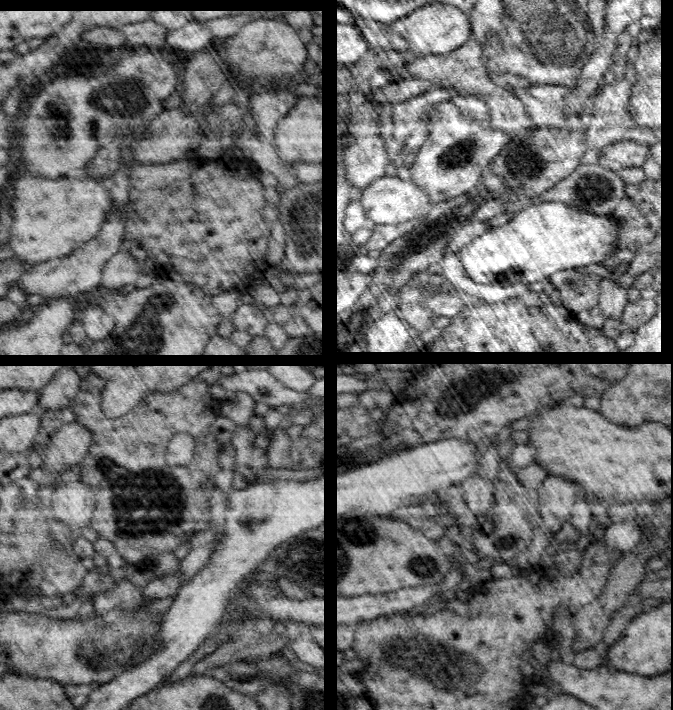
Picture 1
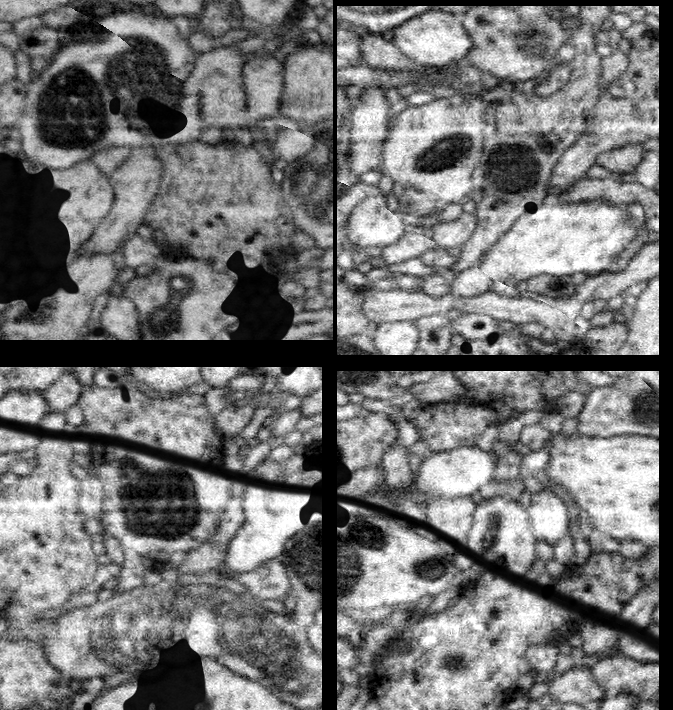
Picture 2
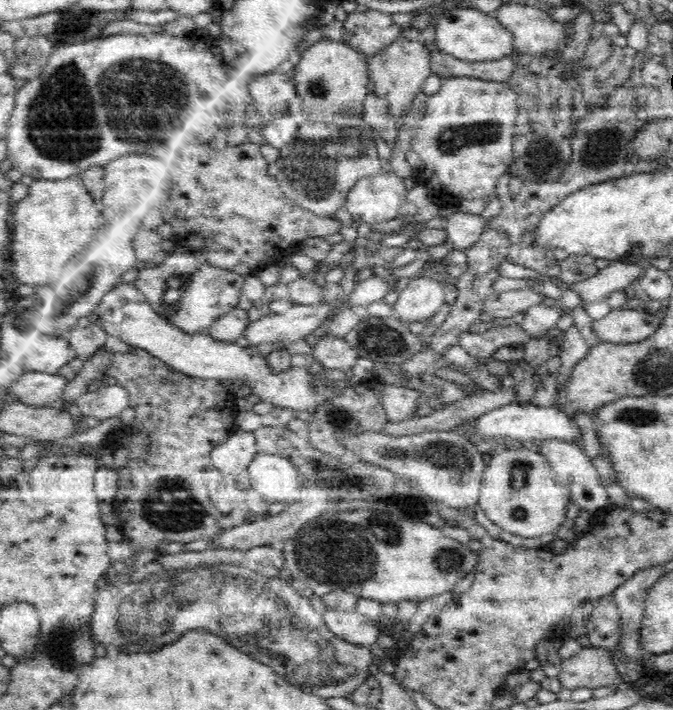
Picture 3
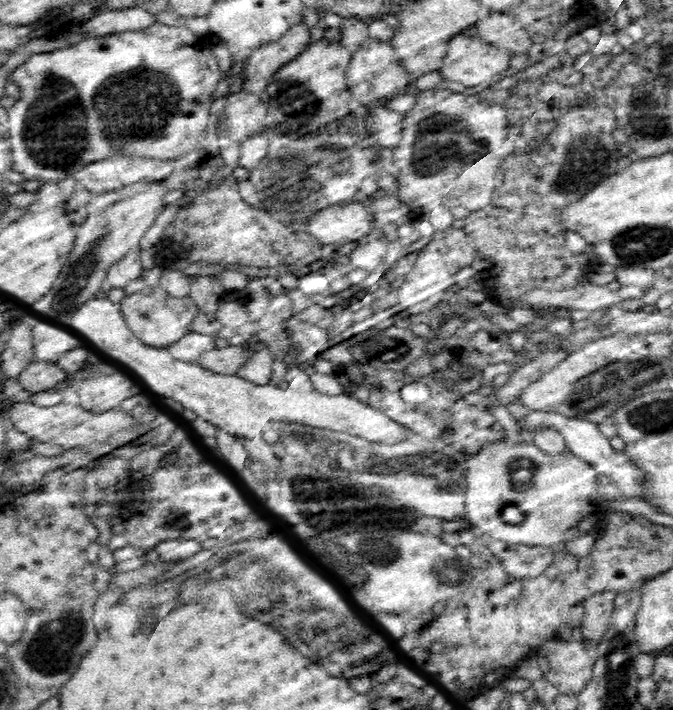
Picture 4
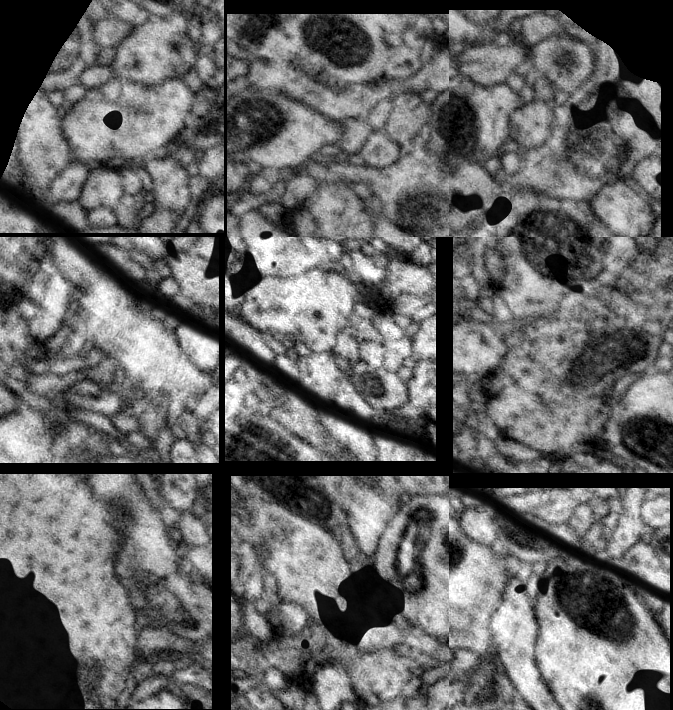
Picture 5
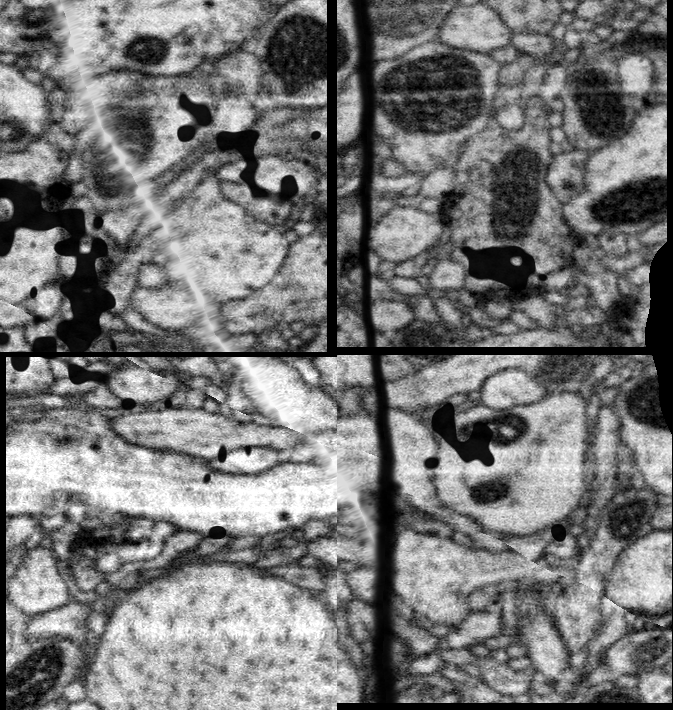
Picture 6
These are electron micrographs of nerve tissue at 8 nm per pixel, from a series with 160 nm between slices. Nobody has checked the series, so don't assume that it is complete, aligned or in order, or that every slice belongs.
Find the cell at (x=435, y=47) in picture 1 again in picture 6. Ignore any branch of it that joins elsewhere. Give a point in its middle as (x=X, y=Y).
(x=476, y=28)

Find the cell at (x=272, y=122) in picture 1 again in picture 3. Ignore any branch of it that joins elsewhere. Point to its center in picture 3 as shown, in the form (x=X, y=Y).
(x=273, y=93)

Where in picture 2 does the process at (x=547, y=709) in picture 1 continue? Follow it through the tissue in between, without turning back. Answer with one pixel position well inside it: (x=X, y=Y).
(x=576, y=686)

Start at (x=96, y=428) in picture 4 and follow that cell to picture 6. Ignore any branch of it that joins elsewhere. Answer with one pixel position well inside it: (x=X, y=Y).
(x=201, y=435)

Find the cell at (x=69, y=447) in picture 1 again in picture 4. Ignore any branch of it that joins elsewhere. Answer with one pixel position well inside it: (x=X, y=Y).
(x=104, y=394)

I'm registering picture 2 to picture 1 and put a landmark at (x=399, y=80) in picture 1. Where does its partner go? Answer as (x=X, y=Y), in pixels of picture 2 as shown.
(x=387, y=87)

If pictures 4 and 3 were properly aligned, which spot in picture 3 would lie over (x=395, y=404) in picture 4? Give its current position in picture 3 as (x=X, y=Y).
(x=404, y=394)

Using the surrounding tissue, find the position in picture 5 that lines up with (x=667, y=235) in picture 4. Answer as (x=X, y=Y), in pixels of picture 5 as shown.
(x=669, y=451)

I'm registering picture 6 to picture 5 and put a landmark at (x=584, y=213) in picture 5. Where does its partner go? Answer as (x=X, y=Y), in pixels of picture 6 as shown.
(x=427, y=52)

